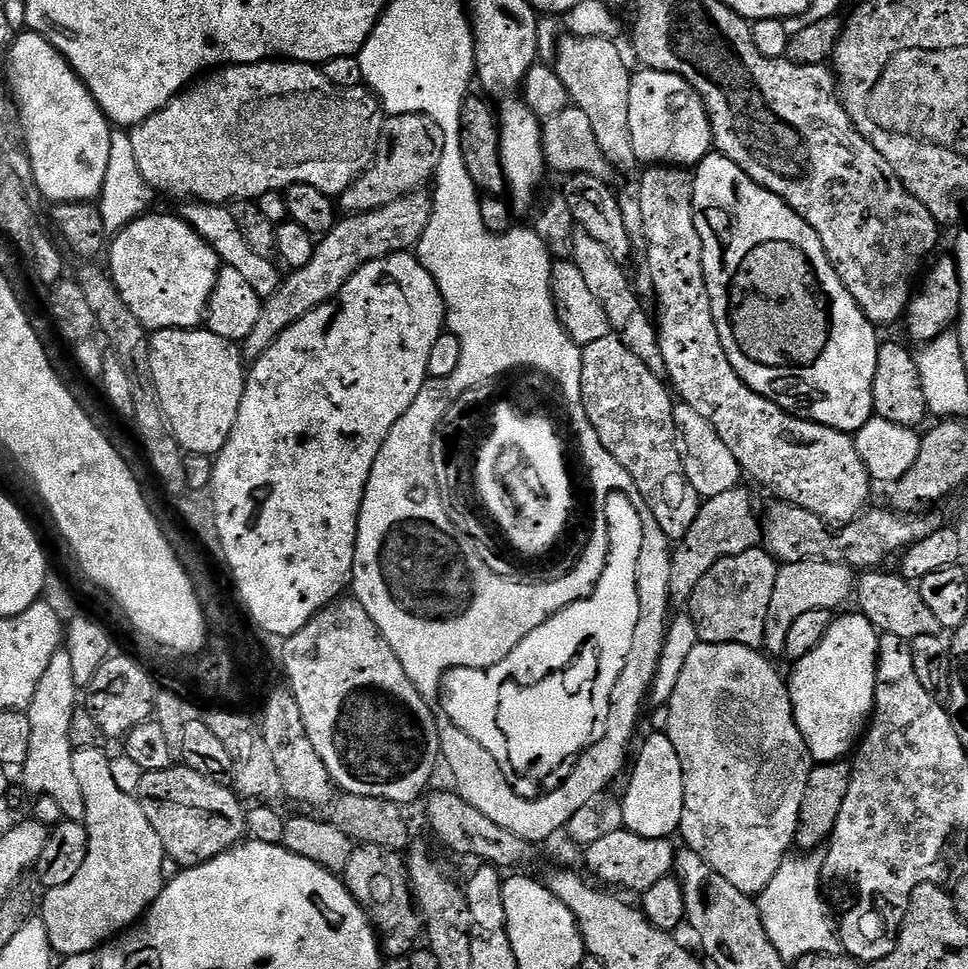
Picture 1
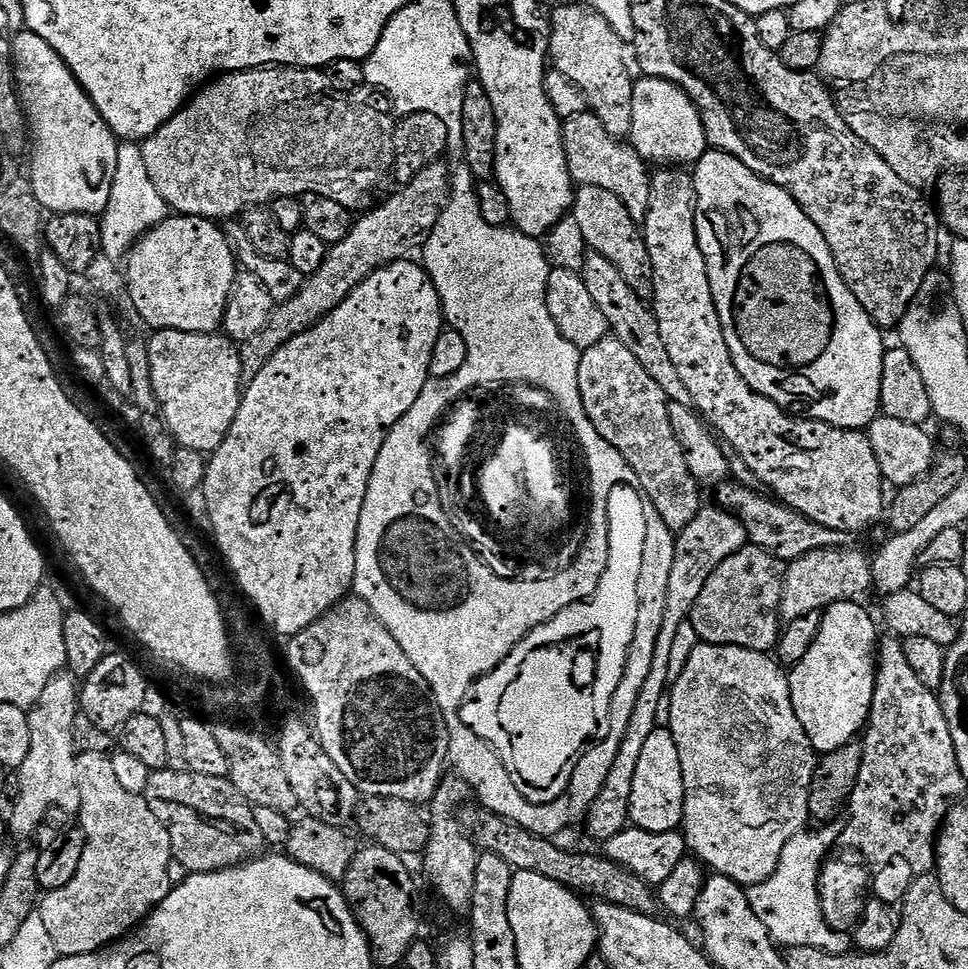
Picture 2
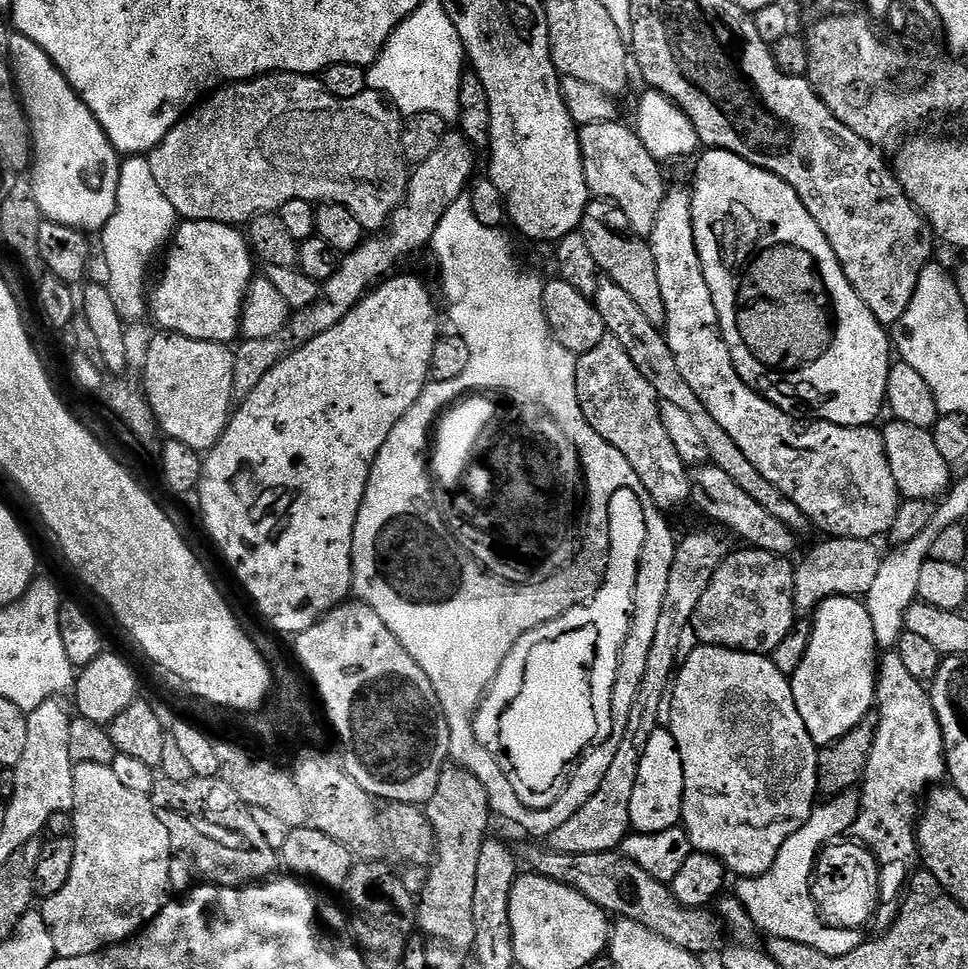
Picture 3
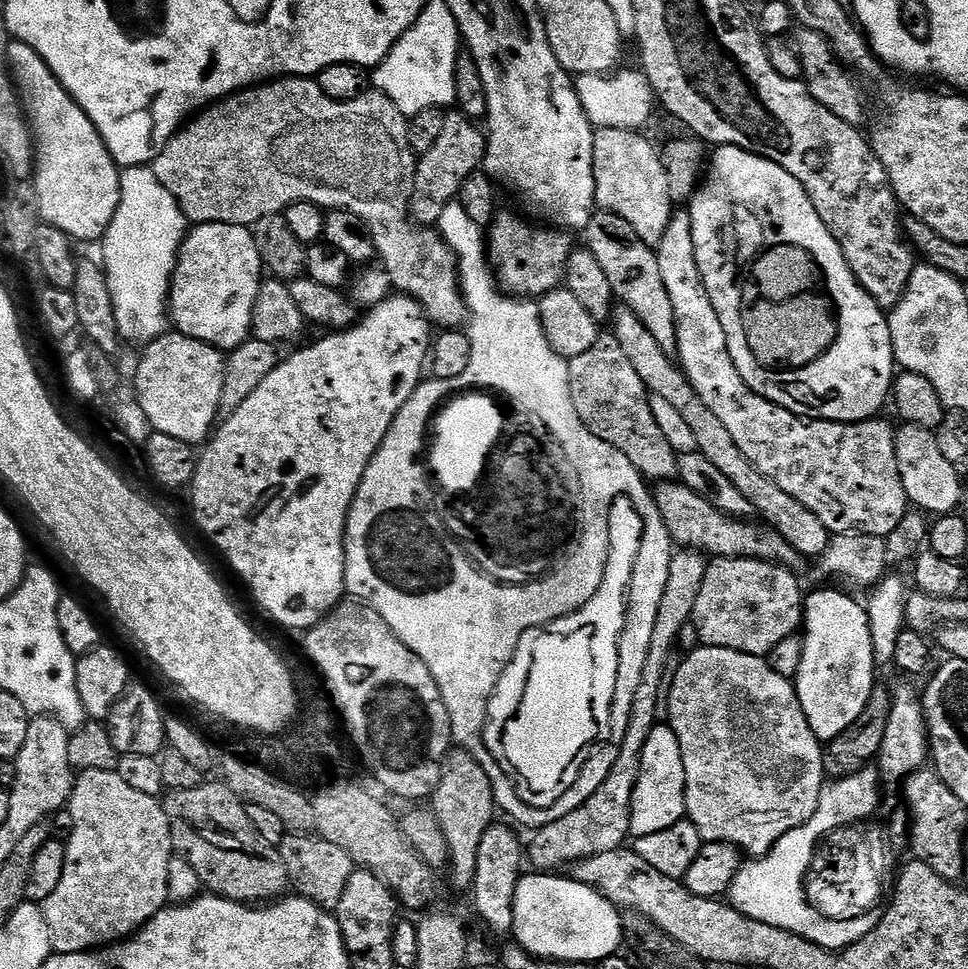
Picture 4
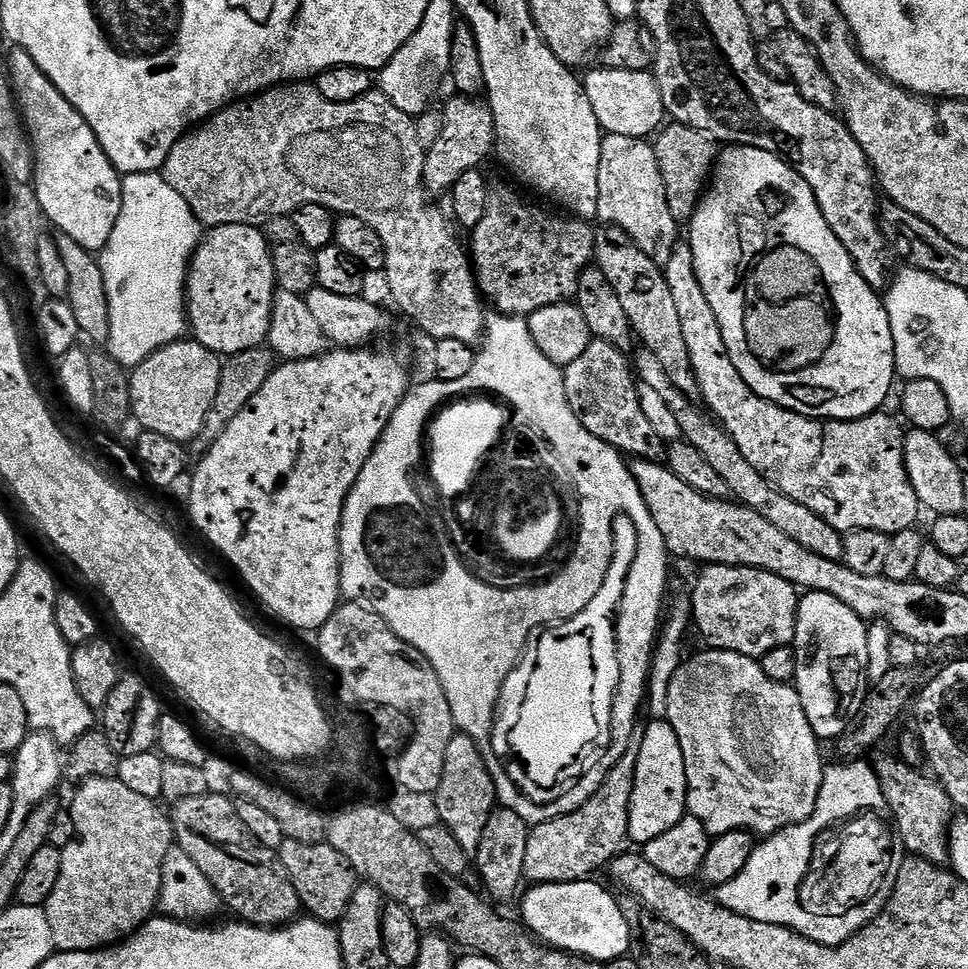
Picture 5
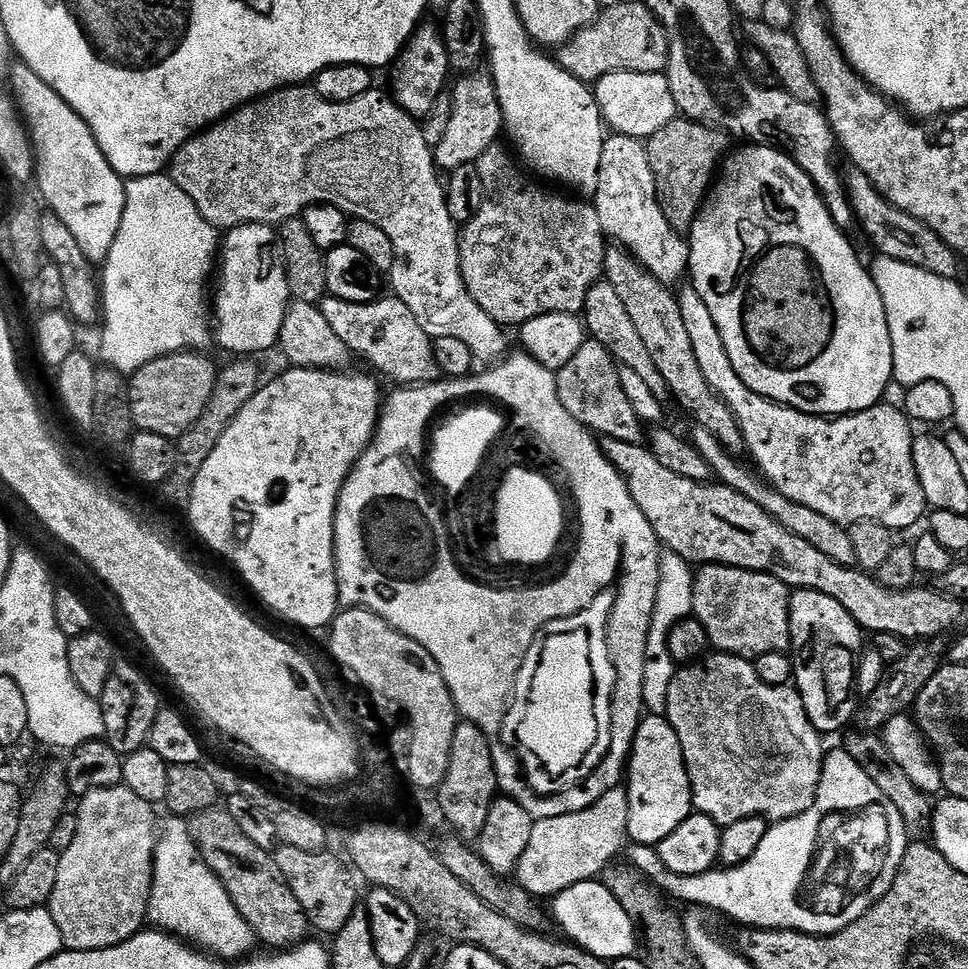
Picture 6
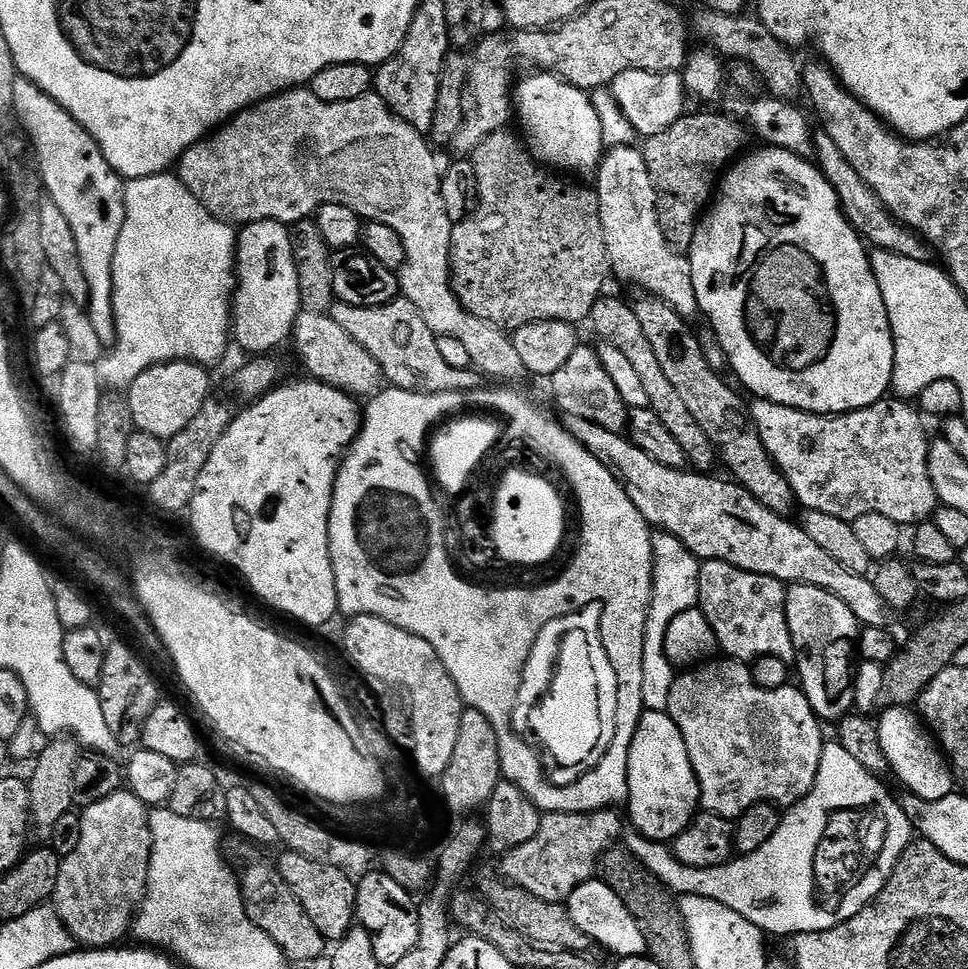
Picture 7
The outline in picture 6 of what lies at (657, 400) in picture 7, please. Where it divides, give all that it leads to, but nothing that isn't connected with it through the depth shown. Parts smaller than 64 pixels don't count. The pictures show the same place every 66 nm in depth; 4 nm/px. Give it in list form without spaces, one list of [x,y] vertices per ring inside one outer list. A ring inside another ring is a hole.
[[[605,278],[600,279],[592,287],[590,294],[586,294],[582,319],[587,335],[591,339],[597,340],[602,346],[606,346],[608,353],[617,362],[625,368],[635,370],[646,382],[646,386],[650,386],[650,390],[654,390],[656,396],[664,398],[669,395],[662,374],[658,374],[658,366],[654,366],[654,358],[650,358],[650,353],[646,350],[642,337],[638,335],[638,330],[634,327],[630,314],[626,314],[626,305],[622,302],[622,298],[618,298],[614,286]]]

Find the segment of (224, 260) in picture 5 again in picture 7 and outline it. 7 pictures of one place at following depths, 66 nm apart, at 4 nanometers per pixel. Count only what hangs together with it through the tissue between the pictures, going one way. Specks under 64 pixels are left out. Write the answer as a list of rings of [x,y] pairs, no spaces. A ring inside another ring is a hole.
[[[263,220],[262,222],[254,222],[253,224],[245,224],[239,229],[236,237],[236,290],[232,297],[232,326],[230,329],[231,339],[244,352],[252,352],[248,354],[272,354],[275,348],[280,348],[285,343],[289,343],[292,331],[296,325],[296,319],[300,317],[302,309],[300,306],[300,291],[298,290],[297,266],[294,262],[292,250],[292,233],[289,225],[279,224],[277,220]]]

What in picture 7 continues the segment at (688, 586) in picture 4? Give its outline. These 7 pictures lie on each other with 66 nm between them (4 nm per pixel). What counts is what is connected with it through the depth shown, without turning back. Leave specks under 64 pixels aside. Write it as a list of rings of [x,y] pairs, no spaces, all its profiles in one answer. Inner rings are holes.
[[[616,810],[602,812],[549,812],[541,819],[538,834],[530,838],[513,852],[507,853],[500,864],[503,879],[517,884],[520,888],[530,890],[538,898],[546,902],[559,904],[567,901],[574,894],[576,887],[582,886],[597,875],[600,857],[617,843],[620,836],[620,816]]]

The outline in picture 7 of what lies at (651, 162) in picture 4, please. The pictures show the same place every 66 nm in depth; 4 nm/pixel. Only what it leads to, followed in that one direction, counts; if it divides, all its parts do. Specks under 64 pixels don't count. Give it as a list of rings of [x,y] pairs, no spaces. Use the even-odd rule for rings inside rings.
[[[636,146],[609,147],[594,179],[611,275],[666,302],[679,316],[697,315],[700,307],[694,294],[692,267],[687,255],[677,252],[662,230],[654,182],[650,182],[643,151]]]

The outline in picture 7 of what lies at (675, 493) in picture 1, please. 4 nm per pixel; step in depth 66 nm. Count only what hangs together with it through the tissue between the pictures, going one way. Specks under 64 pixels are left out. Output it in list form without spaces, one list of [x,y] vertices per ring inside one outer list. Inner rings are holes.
[[[576,347],[569,360],[550,377],[550,384],[552,396],[564,416],[598,422],[598,426],[606,426],[611,432],[623,433],[627,429],[630,409],[622,402],[622,394],[618,394],[610,374],[606,374],[606,366],[602,366],[602,358],[595,347]]]

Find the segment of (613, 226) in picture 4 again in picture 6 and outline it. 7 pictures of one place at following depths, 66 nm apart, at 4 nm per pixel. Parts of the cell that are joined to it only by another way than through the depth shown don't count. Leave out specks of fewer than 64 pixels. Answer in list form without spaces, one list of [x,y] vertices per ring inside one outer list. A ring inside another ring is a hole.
[[[614,244],[605,249],[604,273],[604,278],[614,286],[618,298],[622,298],[626,305],[626,314],[630,314],[650,358],[654,358],[654,366],[658,366],[658,374],[662,374],[671,399],[676,399],[681,410],[689,412],[696,419],[695,427],[710,430],[710,434],[714,434],[714,438],[718,438],[718,442],[722,442],[728,452],[743,453],[744,435],[738,426],[736,415],[730,410],[728,403],[708,385],[706,378],[702,378],[698,357],[694,355],[694,346],[686,331],[686,322],[682,322],[677,293],[661,280],[654,279],[621,245]]]

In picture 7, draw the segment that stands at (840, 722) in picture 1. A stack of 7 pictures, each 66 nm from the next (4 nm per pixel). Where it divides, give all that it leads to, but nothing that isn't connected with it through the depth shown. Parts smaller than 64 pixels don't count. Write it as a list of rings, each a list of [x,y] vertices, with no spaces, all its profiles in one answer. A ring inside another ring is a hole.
[[[793,584],[787,589],[785,614],[796,651],[794,672],[795,675],[796,672],[800,675],[798,687],[810,702],[817,720],[839,722],[843,716],[853,711],[856,702],[854,690],[851,688],[854,679],[852,656],[854,660],[862,625],[854,618],[854,614],[850,614],[850,606],[846,606],[846,602],[834,598],[834,594],[826,594],[826,590],[818,590],[818,586],[806,586],[805,584]]]

